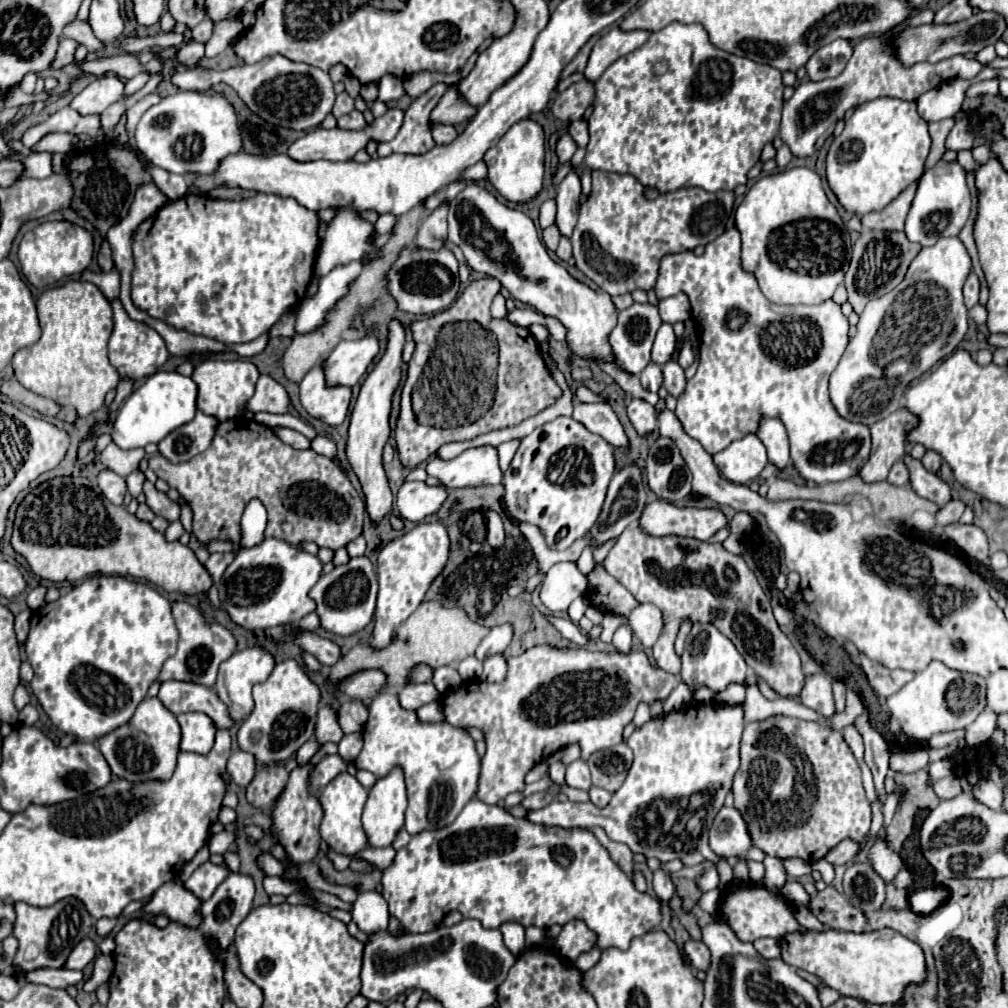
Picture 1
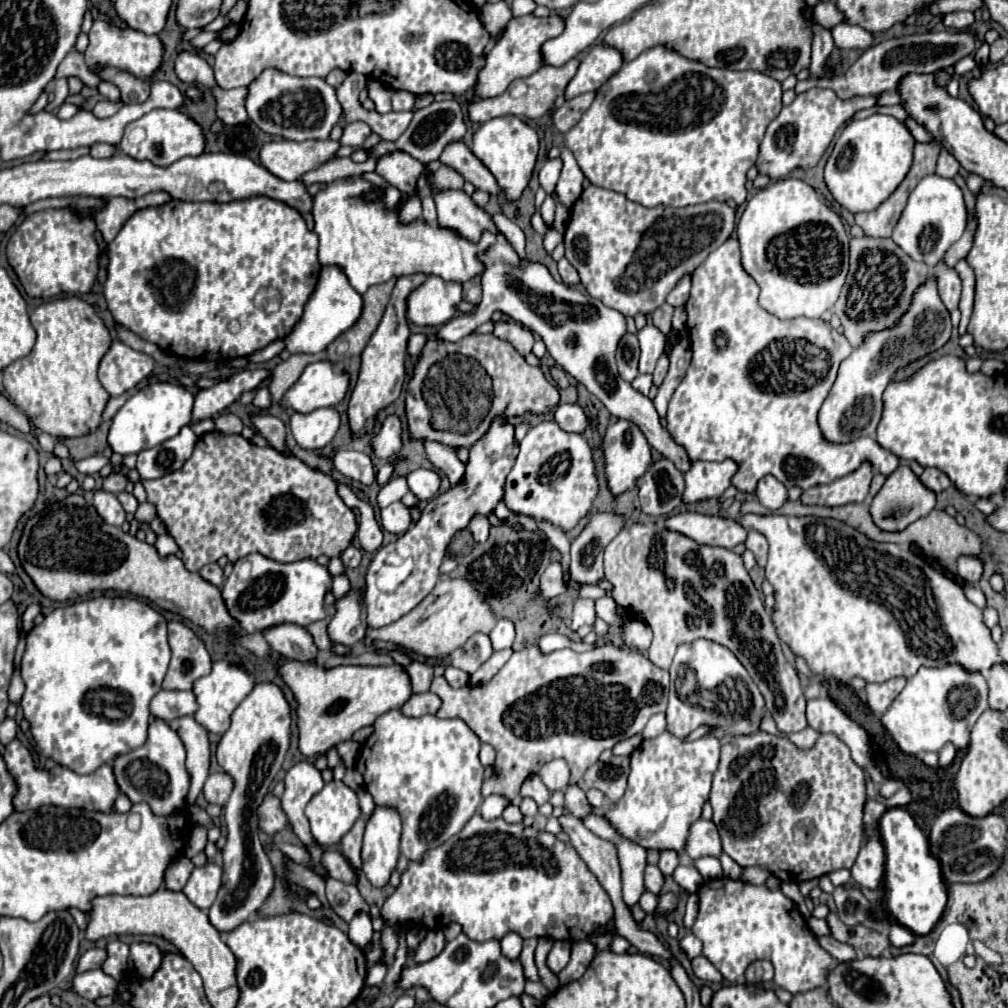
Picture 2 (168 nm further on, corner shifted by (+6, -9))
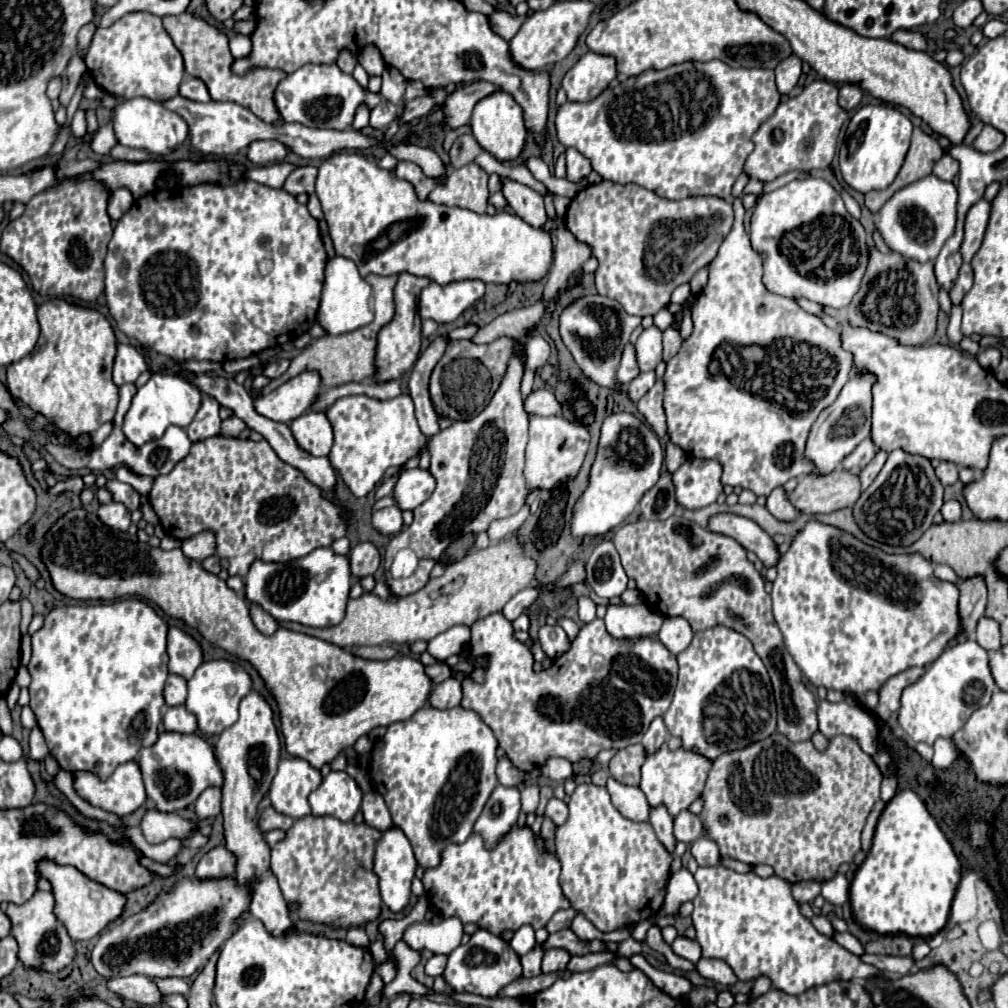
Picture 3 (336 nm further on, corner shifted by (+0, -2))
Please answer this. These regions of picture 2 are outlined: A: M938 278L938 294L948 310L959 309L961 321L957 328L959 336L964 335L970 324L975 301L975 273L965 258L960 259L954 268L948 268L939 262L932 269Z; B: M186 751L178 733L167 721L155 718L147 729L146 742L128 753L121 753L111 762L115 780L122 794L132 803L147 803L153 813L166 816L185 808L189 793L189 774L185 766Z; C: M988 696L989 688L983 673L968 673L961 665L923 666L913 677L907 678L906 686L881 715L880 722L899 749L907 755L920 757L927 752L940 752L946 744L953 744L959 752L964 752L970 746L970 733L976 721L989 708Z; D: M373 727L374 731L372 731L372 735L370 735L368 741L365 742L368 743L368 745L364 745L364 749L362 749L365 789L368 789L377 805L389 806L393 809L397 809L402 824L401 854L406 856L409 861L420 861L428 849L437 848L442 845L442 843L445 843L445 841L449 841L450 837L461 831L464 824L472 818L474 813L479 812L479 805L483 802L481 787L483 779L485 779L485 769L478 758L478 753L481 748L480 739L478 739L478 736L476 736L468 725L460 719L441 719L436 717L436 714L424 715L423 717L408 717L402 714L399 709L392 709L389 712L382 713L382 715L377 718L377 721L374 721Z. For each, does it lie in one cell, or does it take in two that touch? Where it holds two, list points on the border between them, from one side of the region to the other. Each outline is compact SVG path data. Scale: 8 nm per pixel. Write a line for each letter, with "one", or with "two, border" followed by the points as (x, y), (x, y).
A: two, border (954, 268), (961, 280), (959, 308)
B: one
C: one
D: one

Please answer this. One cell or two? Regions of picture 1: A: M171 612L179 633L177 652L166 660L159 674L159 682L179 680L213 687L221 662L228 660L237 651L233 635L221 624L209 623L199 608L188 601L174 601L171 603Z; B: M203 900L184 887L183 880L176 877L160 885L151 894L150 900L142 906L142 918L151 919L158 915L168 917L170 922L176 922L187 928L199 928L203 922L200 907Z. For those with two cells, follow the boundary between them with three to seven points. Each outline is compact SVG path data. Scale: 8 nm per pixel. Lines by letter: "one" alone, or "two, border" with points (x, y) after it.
A: one
B: one

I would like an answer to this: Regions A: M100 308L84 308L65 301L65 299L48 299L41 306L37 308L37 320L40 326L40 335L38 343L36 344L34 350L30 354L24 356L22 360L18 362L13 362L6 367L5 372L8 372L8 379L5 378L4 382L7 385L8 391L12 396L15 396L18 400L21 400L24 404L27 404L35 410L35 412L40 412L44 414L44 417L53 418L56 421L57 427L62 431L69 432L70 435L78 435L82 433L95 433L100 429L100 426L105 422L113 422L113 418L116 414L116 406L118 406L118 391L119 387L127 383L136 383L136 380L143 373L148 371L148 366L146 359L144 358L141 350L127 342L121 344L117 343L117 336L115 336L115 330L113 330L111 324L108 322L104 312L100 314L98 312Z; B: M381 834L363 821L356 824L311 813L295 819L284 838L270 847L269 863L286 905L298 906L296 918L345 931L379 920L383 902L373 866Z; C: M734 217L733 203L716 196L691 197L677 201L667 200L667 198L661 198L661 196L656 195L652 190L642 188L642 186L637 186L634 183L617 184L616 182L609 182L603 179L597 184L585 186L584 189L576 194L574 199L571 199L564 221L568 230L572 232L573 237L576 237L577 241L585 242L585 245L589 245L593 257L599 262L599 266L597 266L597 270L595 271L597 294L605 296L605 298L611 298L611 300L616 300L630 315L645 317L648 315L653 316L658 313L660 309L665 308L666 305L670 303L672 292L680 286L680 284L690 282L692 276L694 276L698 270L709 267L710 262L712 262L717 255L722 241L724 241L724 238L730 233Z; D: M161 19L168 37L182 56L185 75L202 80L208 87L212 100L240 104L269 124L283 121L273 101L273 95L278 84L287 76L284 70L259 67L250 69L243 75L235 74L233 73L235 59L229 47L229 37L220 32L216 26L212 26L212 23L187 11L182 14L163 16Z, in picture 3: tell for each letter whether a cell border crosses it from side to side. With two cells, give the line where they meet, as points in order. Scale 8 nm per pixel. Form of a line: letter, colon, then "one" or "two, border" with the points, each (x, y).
A: two, border (117, 343), (112, 365), (112, 380), (119, 386)
B: one
C: one
D: one

